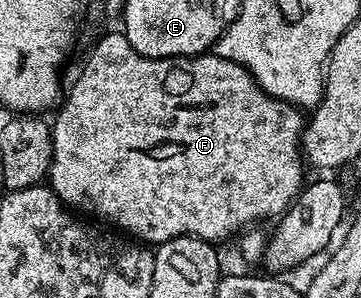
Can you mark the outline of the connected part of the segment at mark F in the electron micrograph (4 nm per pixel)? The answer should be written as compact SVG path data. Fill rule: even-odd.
M124 32L105 33L94 43L93 50L85 61L85 70L74 79L70 89L68 86L56 113L57 118L52 118L51 121L53 158L47 178L47 184L54 195L70 210L80 211L82 214L90 213L91 216L114 225L117 228L114 230L153 247L170 241L172 237L198 237L210 243L218 243L217 241L231 236L232 233L240 234L261 223L257 221L265 221L268 217L280 218L296 201L297 194L307 181L307 165L303 160L303 134L307 121L302 110L296 105L288 105L286 101L267 95L267 91L259 87L257 80L242 65L231 59L216 55L144 57L139 55L139 51L135 51L135 47L131 47Z

